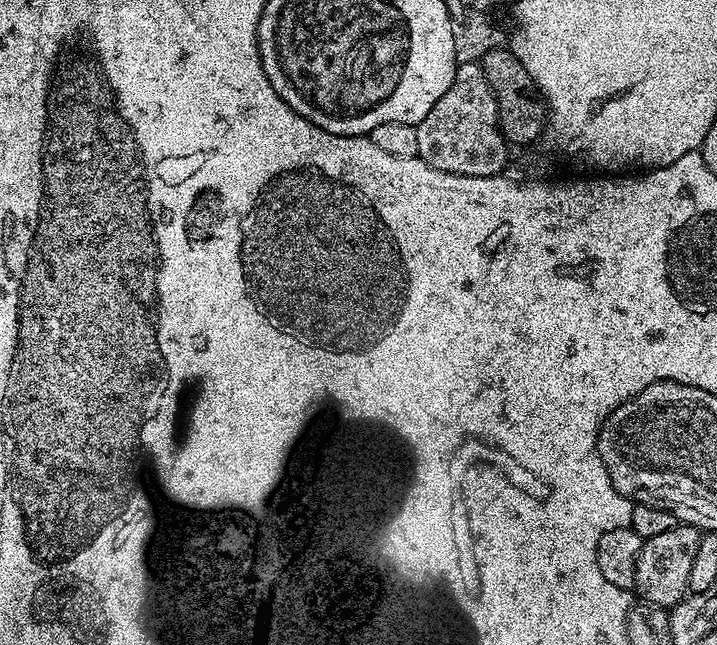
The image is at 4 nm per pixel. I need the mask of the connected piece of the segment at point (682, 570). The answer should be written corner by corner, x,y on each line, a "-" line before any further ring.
677,522
674,530
666,530
666,534
657,534
655,538
641,543
636,563
635,591
638,596
640,592
639,599
643,603
656,604
659,608
668,610
689,595
690,568
694,566
694,554
698,554
701,535
701,529
693,524

